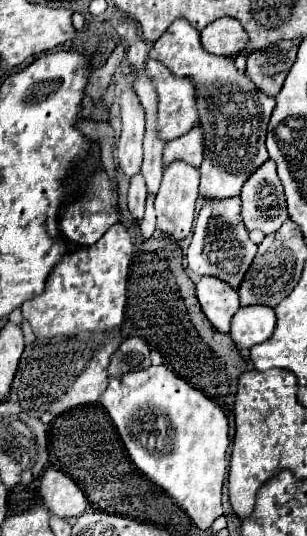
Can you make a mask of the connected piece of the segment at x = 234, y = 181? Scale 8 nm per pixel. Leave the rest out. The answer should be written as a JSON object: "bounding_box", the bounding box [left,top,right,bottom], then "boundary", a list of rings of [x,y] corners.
{"bounding_box":[150,18,274,198],"boundary":[[[184,18],[174,20],[170,28],[154,42],[150,58],[166,64],[172,74],[188,76],[198,88],[198,124],[204,128],[204,162],[200,166],[200,196],[228,198],[240,194],[248,174],[268,160],[264,146],[268,118],[274,110],[274,98],[260,94],[252,82],[240,74],[232,58],[212,56],[200,46],[200,34]]]}

